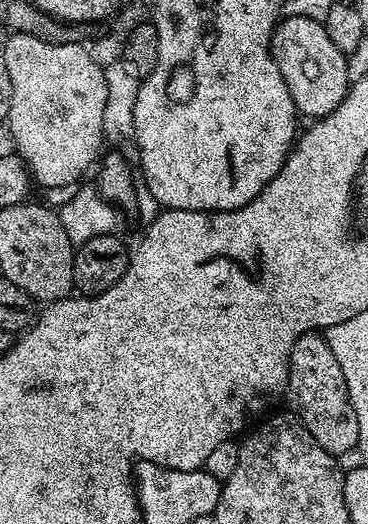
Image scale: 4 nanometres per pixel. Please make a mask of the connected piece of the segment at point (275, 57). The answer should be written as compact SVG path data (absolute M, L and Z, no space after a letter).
M287 16L279 19L270 35L270 60L276 67L276 75L284 78L284 86L288 86L288 94L292 94L295 109L303 117L317 118L332 114L336 106L346 96L352 83L350 68L346 65L347 53L341 52L328 38L325 23L312 18Z

